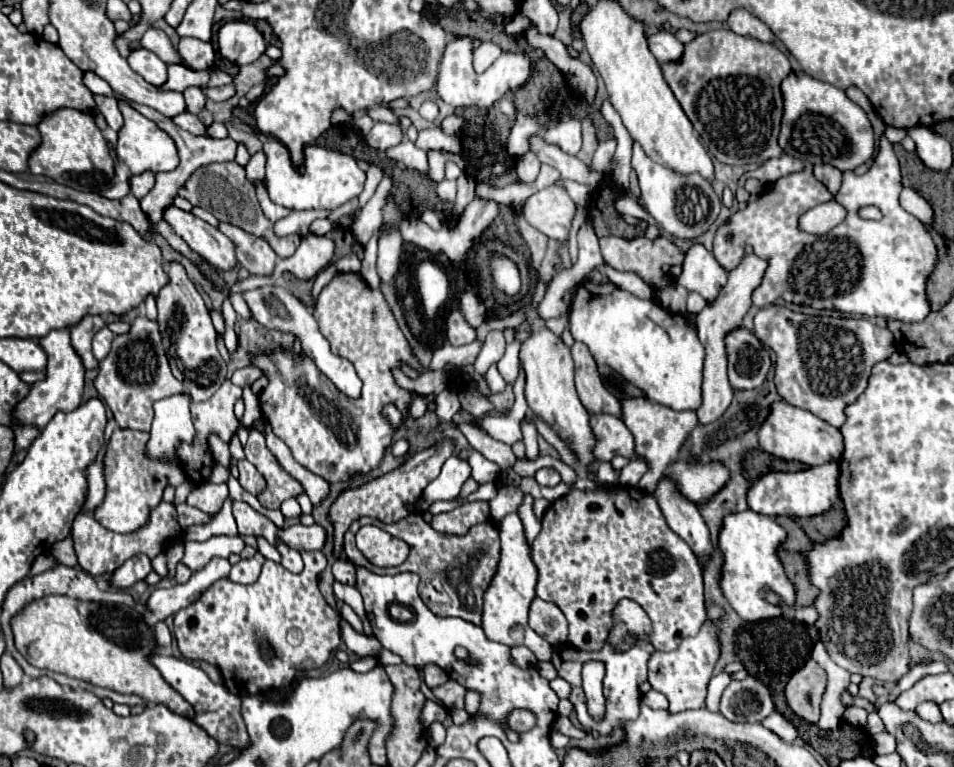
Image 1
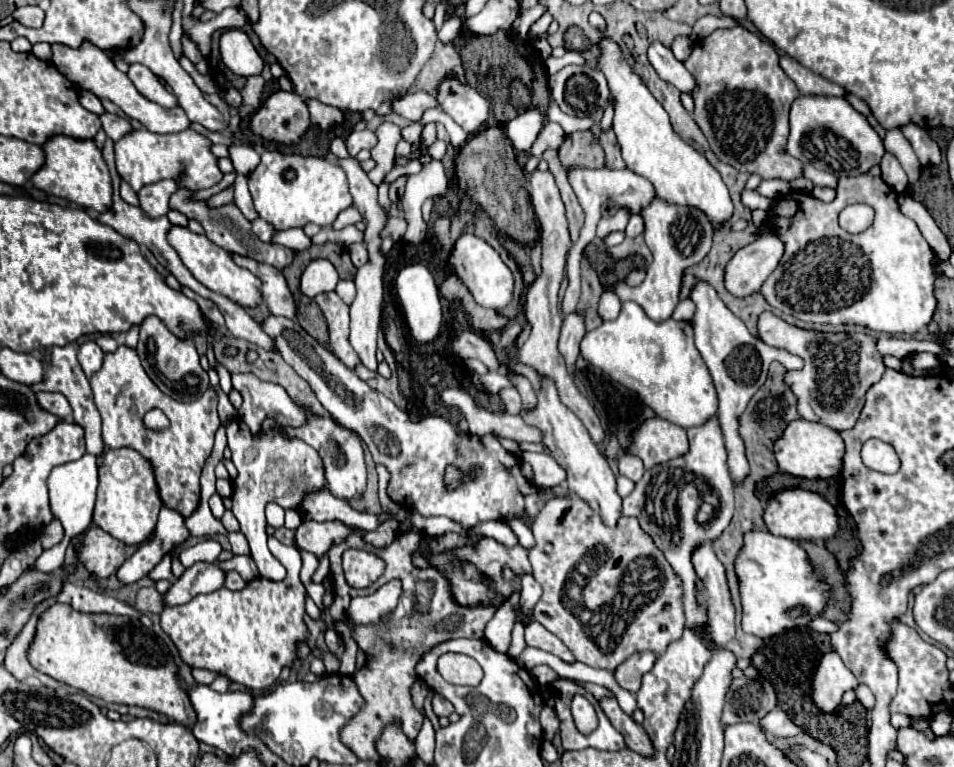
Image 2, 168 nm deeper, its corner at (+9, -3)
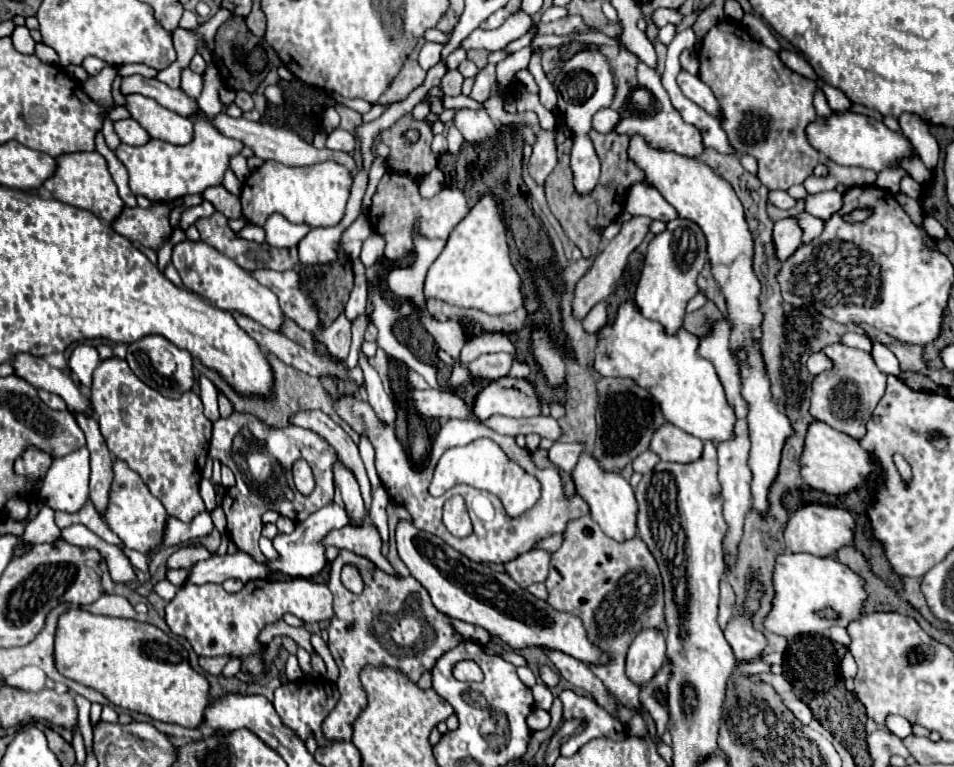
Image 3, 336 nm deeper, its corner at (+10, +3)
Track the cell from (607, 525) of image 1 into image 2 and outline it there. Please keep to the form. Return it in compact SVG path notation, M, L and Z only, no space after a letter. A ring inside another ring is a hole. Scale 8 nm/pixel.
M553 498L539 512L531 530L537 546L529 550L529 560L535 580L543 586L543 596L533 610L533 618L553 632L579 662L615 672L631 654L645 650L663 654L673 640L681 638L685 626L681 582L635 518L623 516L617 528L609 528L581 498Z

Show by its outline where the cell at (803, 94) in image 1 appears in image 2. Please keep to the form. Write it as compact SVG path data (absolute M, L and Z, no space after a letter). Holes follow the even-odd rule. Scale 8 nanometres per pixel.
M799 96L791 106L791 134L787 140L787 152L799 158L803 164L817 162L819 170L843 176L859 176L869 172L875 164L881 164L885 154L883 140L871 128L867 118L859 114L845 98L825 98L825 96Z

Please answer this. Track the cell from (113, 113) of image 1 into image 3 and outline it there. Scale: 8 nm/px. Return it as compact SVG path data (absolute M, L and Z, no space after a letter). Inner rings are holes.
M132 118L116 120L114 122L114 130L116 130L118 138L124 144L130 144L130 146L140 146L140 144L146 144L150 140L148 132L136 120L132 120Z

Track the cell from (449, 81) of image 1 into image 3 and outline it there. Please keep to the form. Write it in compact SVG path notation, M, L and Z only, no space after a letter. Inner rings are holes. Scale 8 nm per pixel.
M460 108L454 116L456 128L462 132L466 142L486 142L496 134L496 126L486 114L486 110Z

